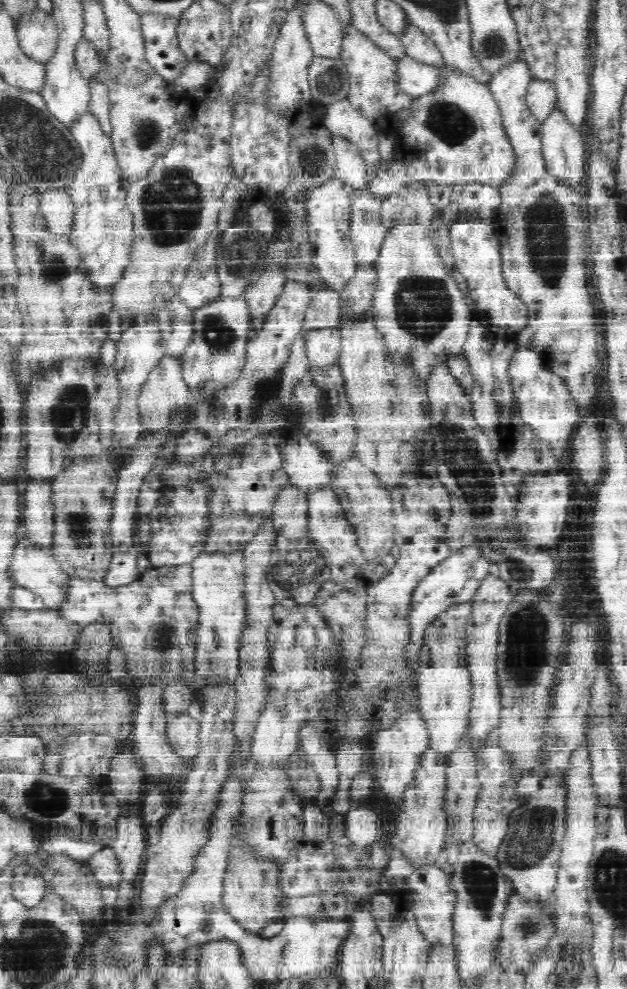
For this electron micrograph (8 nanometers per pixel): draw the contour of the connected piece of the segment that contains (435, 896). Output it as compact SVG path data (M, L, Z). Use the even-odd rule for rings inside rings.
M435 864L418 867L410 874L406 881L408 890L413 893L414 911L411 915L420 934L431 948L438 946L450 947L453 944L452 914L455 909L456 895L448 884L448 875Z

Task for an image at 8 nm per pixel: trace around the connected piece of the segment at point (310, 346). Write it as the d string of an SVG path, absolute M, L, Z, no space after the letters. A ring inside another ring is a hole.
M323 328L310 332L306 339L306 352L312 368L338 364L341 340L338 328Z

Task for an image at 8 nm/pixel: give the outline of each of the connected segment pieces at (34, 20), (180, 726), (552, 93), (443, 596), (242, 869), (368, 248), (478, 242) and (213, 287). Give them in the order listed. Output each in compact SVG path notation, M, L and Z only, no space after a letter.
M36 11L18 28L20 45L26 55L47 64L54 58L59 44L59 31L53 15Z
M188 714L167 719L166 732L174 752L182 758L193 761L200 752L199 721Z
M534 79L525 97L528 109L537 121L546 120L557 109L557 90L553 80Z
M468 544L452 552L446 560L440 560L433 565L432 570L416 587L410 612L412 625L411 650L409 651L411 668L416 670L419 649L424 644L423 634L425 628L438 616L446 612L452 605L472 601L476 591L488 576L492 576L494 570L494 557L484 556L480 550L480 544Z
M238 834L233 840L229 865L227 866L227 873L224 877L223 905L229 912L229 915L233 916L235 921L244 930L261 936L261 932L266 928L267 924L286 918L286 916L283 916L282 911L280 911L280 900L283 896L276 889L278 866L256 859L250 853L240 851L236 840L238 840Z
M367 188L354 189L350 194L349 231L355 246L358 264L375 262L385 235L385 226L381 221L382 199Z
M460 218L449 230L452 256L455 266L465 277L468 292L467 298L473 300L476 319L485 328L506 328L508 334L520 333L528 328L530 312L527 304L519 297L519 293L508 288L502 270L502 254L500 253L500 236L496 236L492 221L476 218Z
M206 243L200 256L189 264L177 295L192 310L214 302L220 294L220 280L216 276L216 244Z

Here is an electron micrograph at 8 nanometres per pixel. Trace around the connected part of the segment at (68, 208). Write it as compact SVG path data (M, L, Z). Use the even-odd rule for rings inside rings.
M68 189L48 190L38 196L40 214L48 232L55 235L69 235L75 218Z

